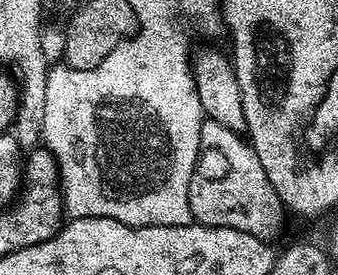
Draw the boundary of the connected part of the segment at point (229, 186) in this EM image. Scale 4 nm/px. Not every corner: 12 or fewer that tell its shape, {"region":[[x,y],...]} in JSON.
{"region":[[206,119],[194,221],[268,241],[285,224],[253,145]]}

